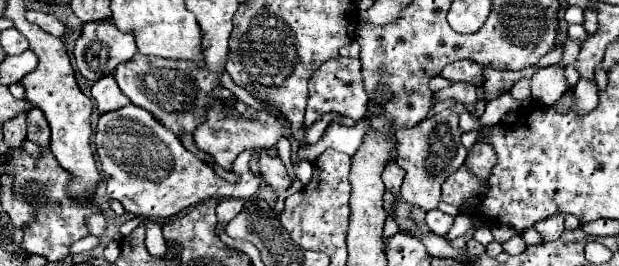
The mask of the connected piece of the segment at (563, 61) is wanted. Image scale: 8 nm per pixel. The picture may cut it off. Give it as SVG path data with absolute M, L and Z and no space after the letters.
M568 38L568 40L566 40L566 46L564 46L564 54L562 54L562 58L560 58L558 66L562 66L562 68L570 66L570 64L576 60L578 52L580 52L580 46L578 46L578 42L576 42L576 40L570 40L570 38Z

